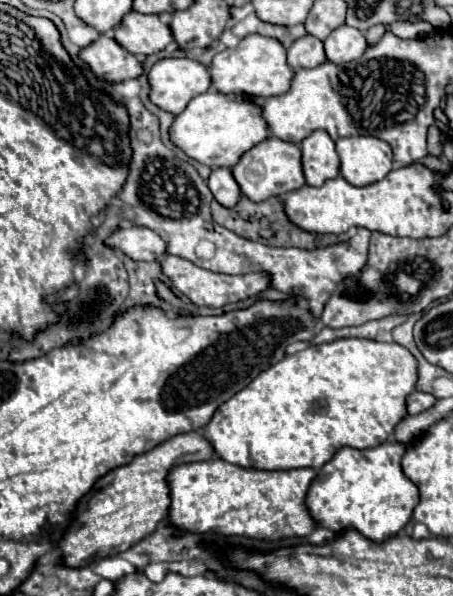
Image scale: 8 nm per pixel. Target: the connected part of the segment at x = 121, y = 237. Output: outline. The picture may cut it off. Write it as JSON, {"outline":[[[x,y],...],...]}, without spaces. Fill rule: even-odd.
{"outline":[[[147,227],[119,229],[107,239],[107,245],[121,249],[135,261],[157,261],[167,253],[167,243]]]}

